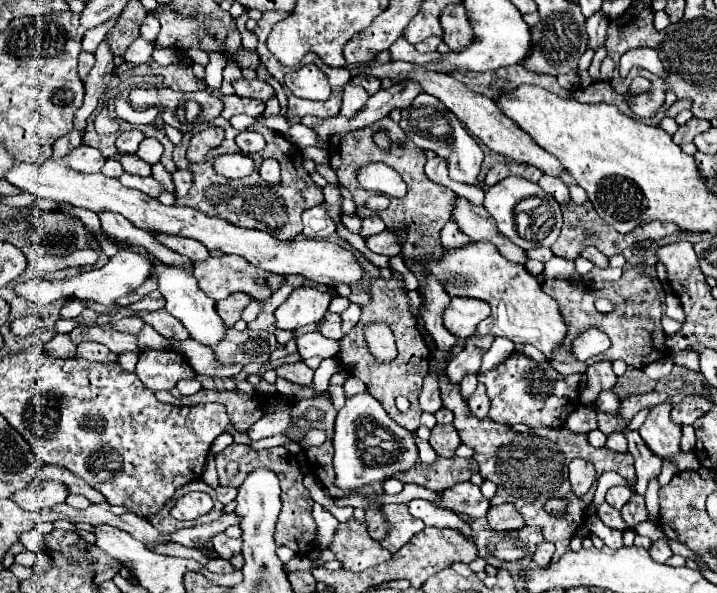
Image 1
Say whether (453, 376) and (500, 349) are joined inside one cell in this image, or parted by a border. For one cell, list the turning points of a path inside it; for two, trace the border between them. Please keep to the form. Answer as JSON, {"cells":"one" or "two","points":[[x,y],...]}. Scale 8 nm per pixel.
{"cells":"two","points":[[480,372],[482,359],[484,358],[484,355],[487,352],[489,352],[490,347],[494,342],[495,336]]}

